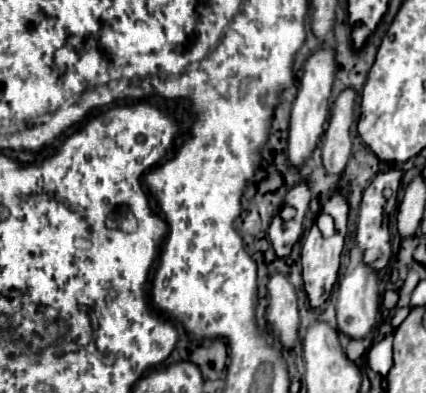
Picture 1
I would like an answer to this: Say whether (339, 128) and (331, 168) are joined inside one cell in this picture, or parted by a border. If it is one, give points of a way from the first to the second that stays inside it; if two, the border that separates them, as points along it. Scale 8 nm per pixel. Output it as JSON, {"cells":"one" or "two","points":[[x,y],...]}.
{"cells":"one","points":[[334,169]]}

